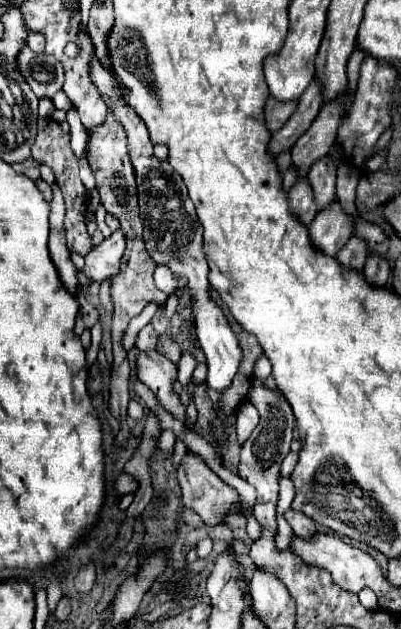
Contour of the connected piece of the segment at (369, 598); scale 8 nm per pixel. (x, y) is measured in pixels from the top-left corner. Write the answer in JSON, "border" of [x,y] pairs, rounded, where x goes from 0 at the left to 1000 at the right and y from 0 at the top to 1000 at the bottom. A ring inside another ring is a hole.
{"border":[[[905,935],[890,948],[895,948],[895,957],[900,957],[915,970],[940,970],[940,967],[945,967],[945,960],[940,960],[940,948],[935,948],[920,935]]]}

